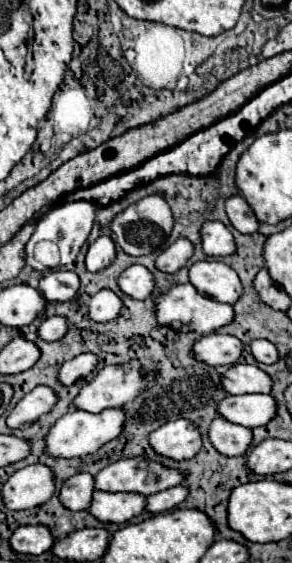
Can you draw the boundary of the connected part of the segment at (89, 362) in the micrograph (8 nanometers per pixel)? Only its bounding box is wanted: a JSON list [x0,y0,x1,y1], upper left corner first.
[60,353,98,385]

